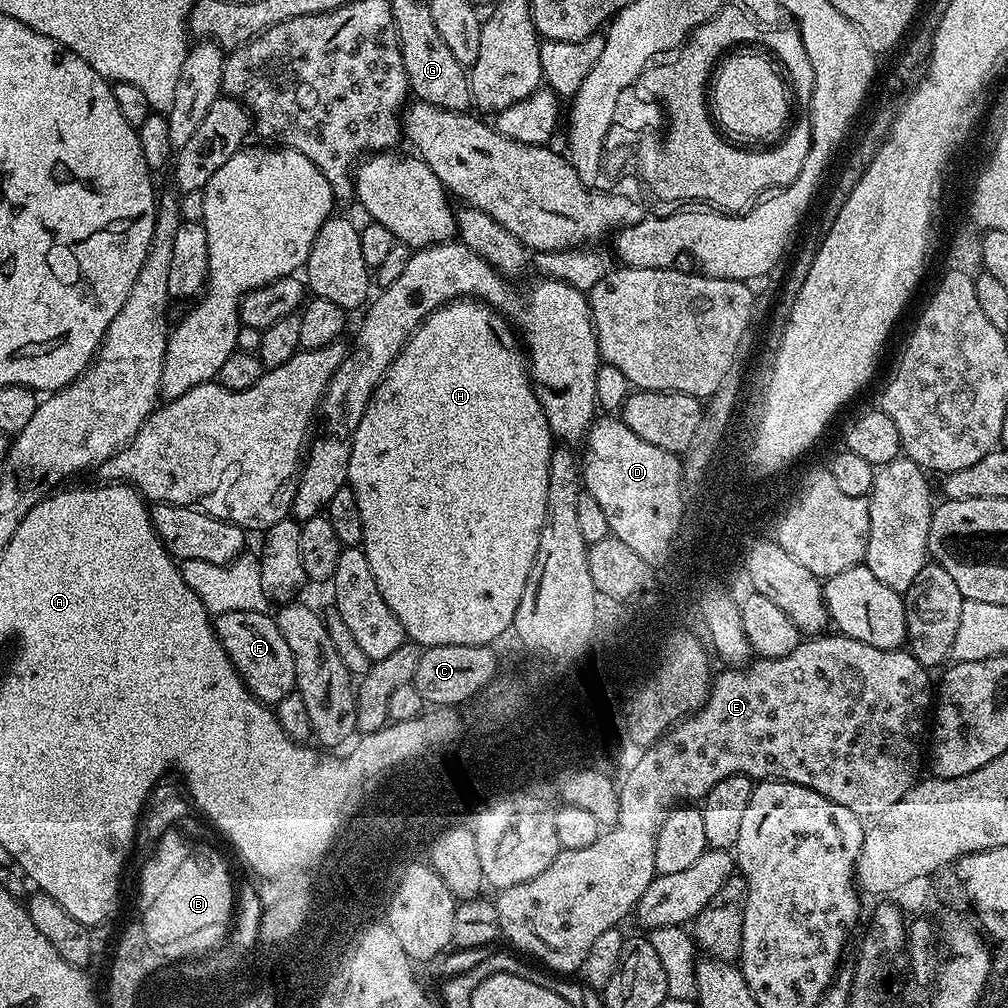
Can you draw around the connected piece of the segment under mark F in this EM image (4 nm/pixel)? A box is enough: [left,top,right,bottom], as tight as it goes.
[214,612,296,706]

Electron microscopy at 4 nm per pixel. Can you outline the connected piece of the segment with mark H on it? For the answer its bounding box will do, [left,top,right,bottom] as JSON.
[347,298,554,649]

